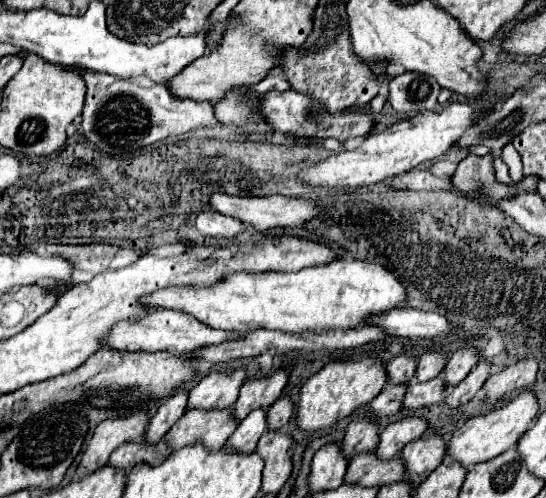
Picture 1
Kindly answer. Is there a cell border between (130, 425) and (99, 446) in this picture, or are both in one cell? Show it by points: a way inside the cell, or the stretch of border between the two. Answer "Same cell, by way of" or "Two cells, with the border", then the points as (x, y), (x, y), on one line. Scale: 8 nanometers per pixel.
Same cell, by way of (113, 437)

